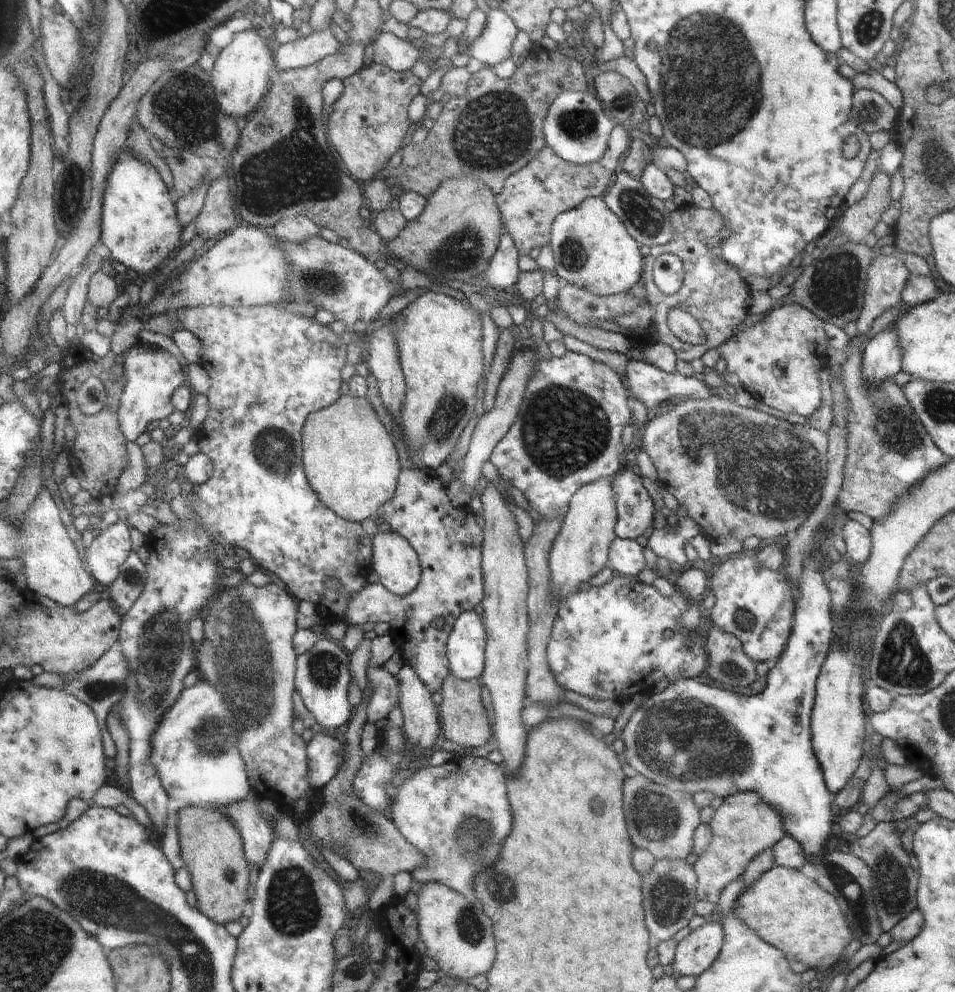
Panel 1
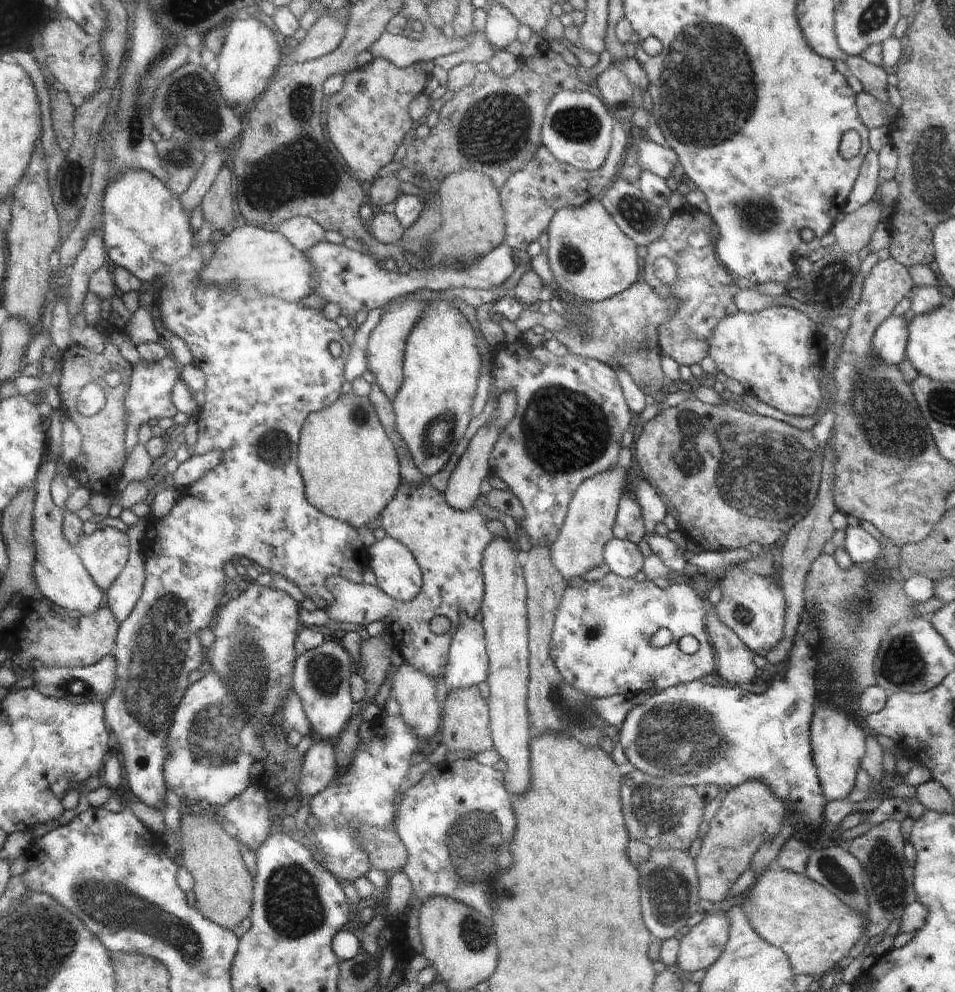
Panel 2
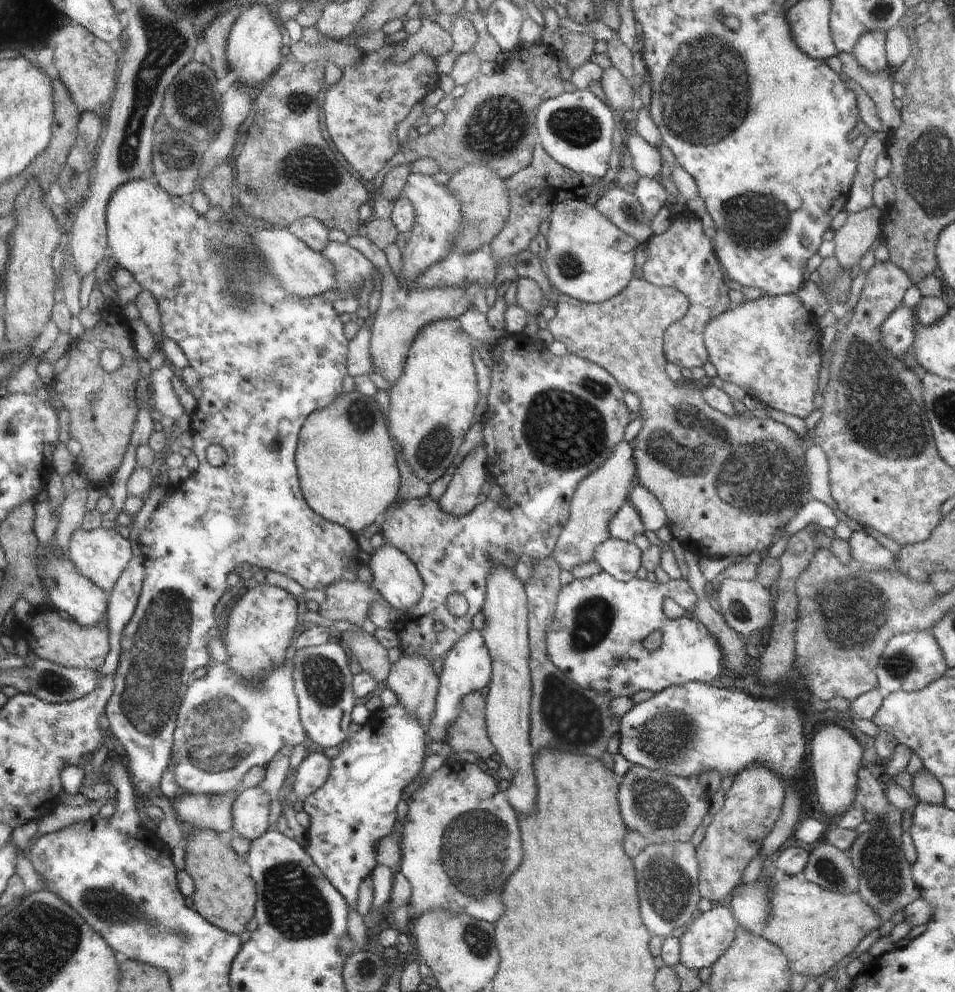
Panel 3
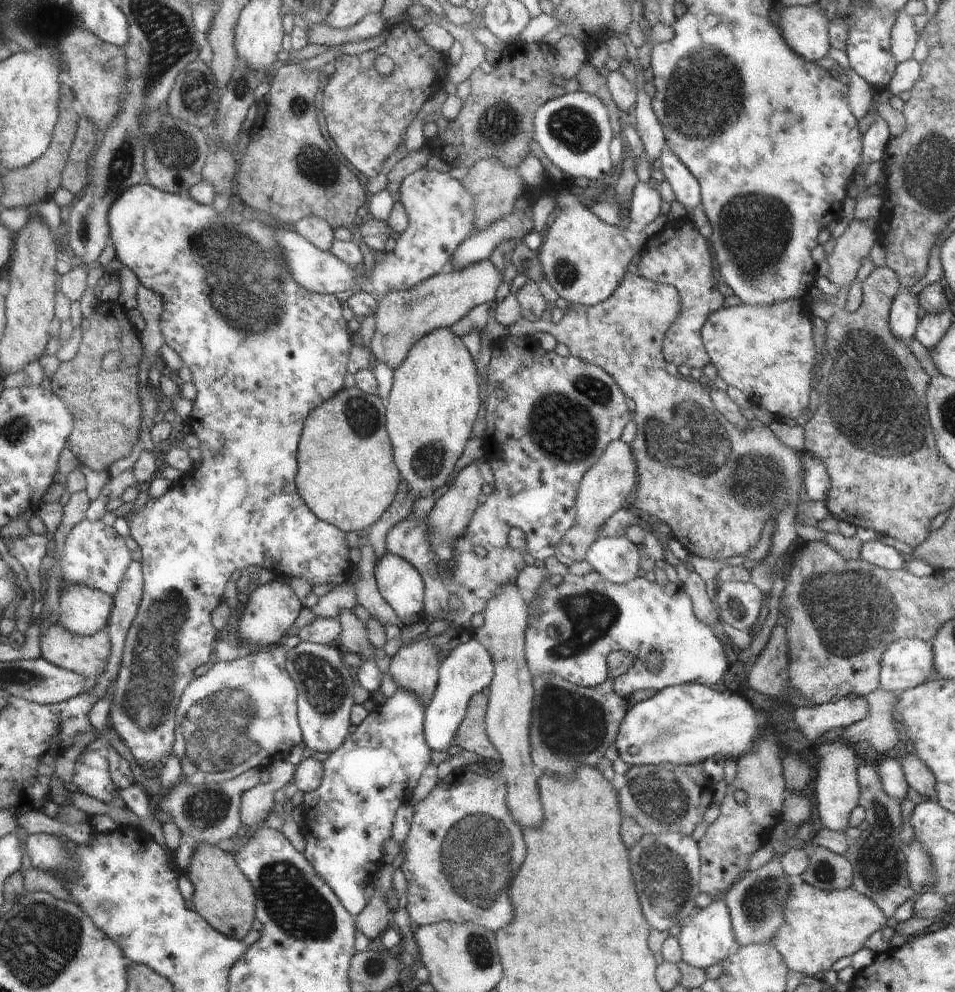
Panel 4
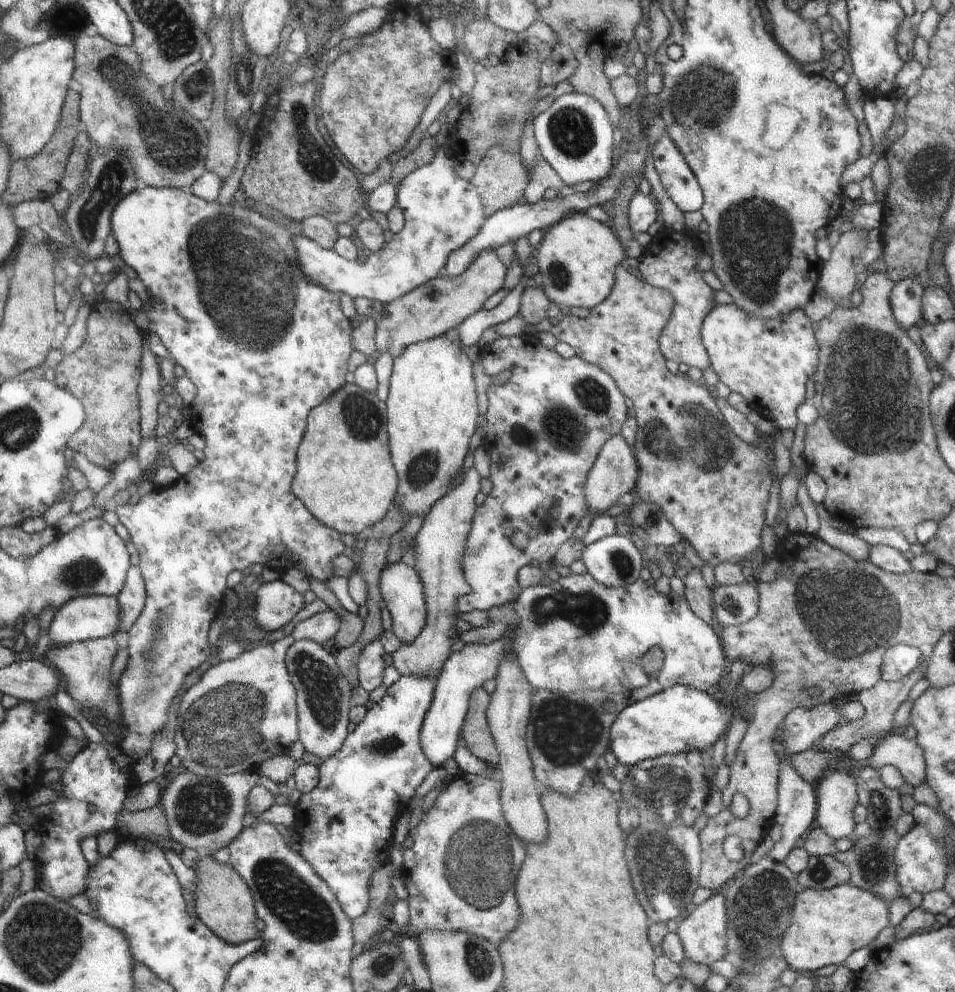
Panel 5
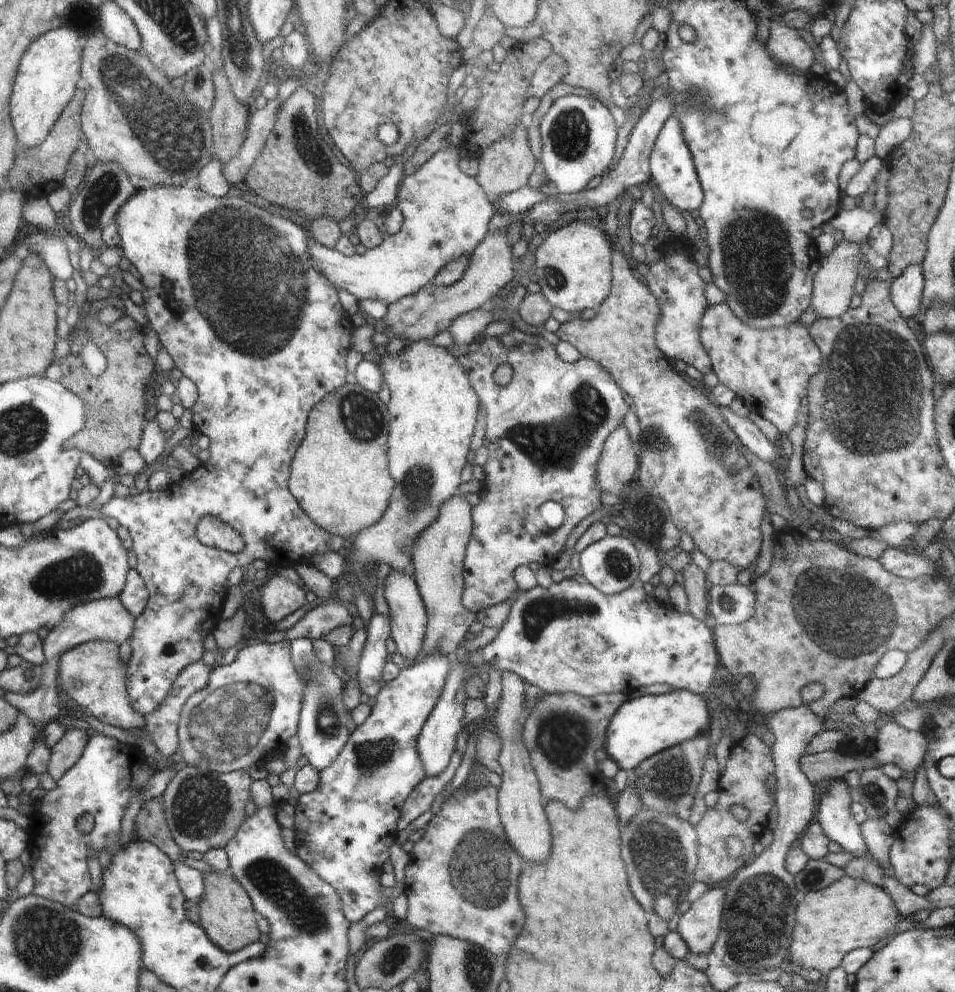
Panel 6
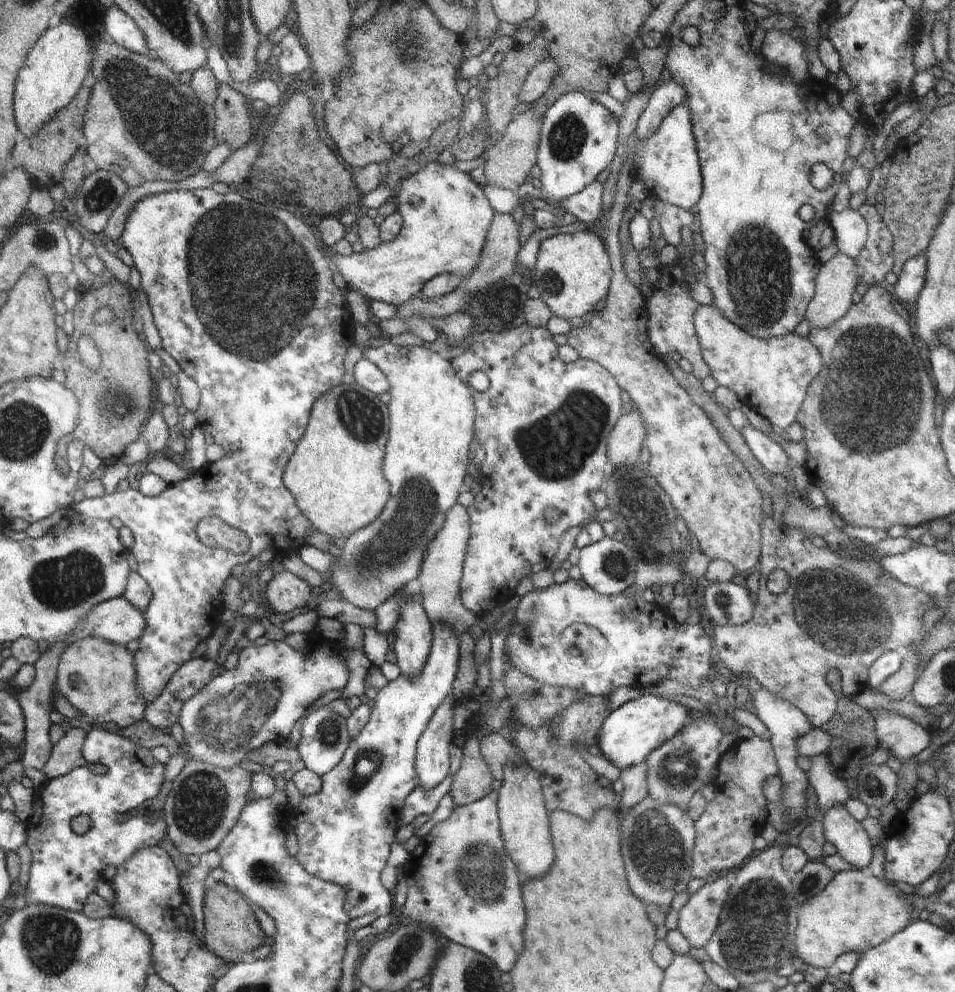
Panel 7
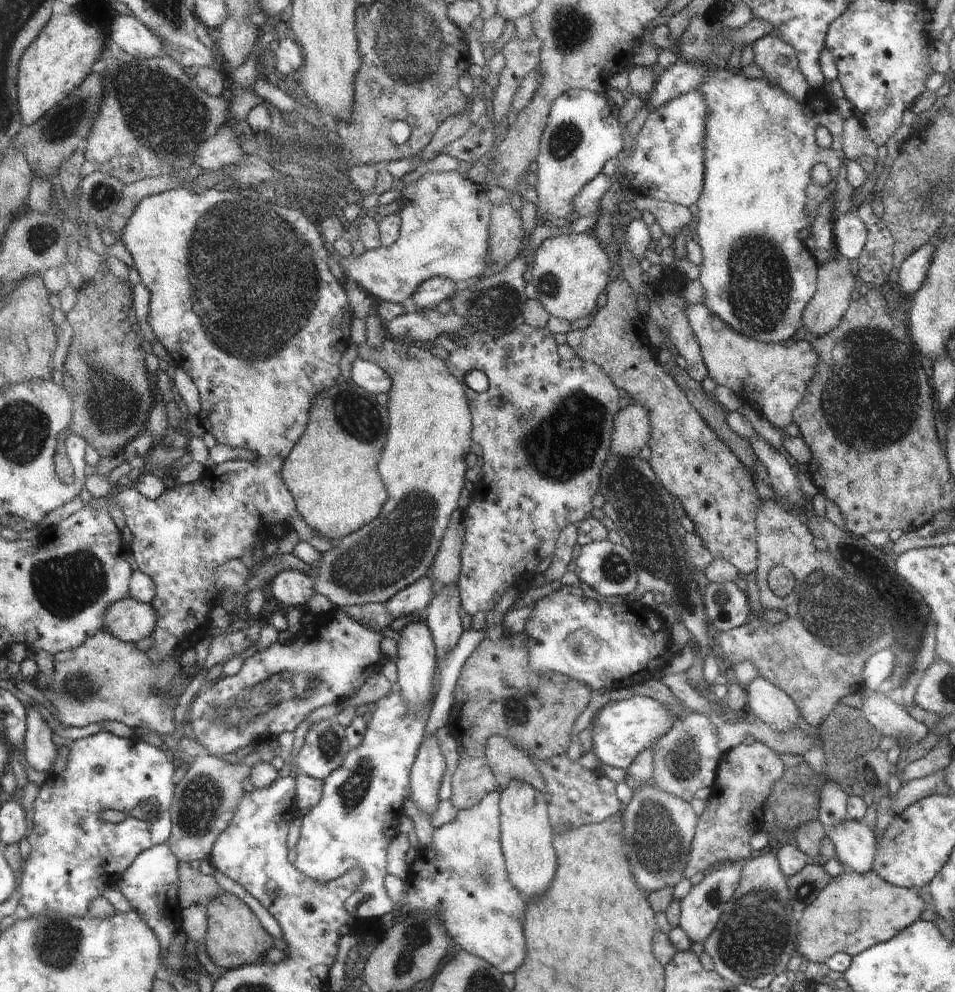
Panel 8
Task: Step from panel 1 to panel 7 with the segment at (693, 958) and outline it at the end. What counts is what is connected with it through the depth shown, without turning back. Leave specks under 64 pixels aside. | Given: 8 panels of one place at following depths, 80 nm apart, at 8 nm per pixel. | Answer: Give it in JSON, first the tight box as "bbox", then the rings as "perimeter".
{"bbox":[676,877,731,949],"perimeter":[[[718,877],[712,882],[707,882],[693,896],[689,897],[687,904],[680,910],[676,928],[689,942],[692,949],[704,949],[720,924],[721,912],[725,906],[731,888],[731,879]]]}

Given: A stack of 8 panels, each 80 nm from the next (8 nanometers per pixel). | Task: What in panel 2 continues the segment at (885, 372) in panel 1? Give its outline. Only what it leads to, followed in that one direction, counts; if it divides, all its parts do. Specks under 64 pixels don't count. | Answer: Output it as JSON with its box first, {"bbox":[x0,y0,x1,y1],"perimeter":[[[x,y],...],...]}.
{"bbox":[872,315,908,367],"perimeter":[[[890,315],[876,330],[872,340],[873,353],[884,365],[897,367],[905,360],[908,320],[908,315]]]}

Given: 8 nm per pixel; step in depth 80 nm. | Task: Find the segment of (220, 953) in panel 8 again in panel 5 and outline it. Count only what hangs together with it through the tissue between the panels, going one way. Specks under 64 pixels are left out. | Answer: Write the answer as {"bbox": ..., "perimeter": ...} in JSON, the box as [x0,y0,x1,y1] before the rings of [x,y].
{"bbox":[192,855,256,945],"perimeter":[[[212,855],[199,857],[192,866],[196,873],[193,893],[197,917],[226,942],[240,945],[256,938],[256,903],[245,879],[229,863],[216,861]]]}

